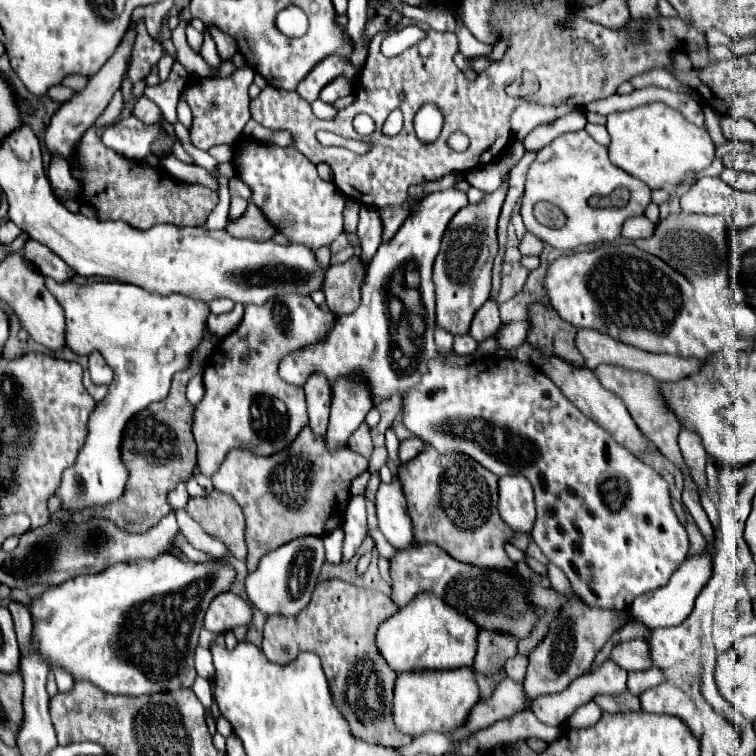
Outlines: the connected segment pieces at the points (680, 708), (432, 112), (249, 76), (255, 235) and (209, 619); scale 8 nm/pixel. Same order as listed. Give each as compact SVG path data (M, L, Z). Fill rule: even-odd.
M661 682L649 690L645 690L641 696L641 706L645 712L657 712L657 714L671 714L681 718L695 738L703 738L703 718L699 710L695 708L693 700L679 688L671 686L669 682Z
M433 104L423 106L415 116L415 132L417 132L417 138L423 144L435 142L439 138L439 134L441 134L441 126L443 126L441 110L437 106L433 106Z
M239 68L231 78L201 78L187 82L181 90L181 100L191 108L193 121L189 134L197 148L209 150L215 144L233 144L233 140L243 134L245 124L251 120L247 88L253 82L253 76L255 72L251 68Z
M249 202L243 216L229 220L225 230L235 238L251 238L251 240L269 240L277 232L253 202Z
M227 590L211 600L205 614L205 628L209 632L225 632L237 626L249 626L251 620L253 620L251 604Z

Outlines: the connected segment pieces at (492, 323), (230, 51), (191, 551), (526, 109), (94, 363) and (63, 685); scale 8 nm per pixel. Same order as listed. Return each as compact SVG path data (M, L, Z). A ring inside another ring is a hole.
M487 300L475 314L473 322L471 322L471 336L477 340L477 342L483 342L487 338L491 338L497 328L501 324L501 318L499 318L499 310L497 310L497 304L493 300Z
M209 26L209 34L211 38L215 40L217 44L217 52L219 52L219 58L223 58L225 62L231 60L235 54L237 54L237 40L231 36L231 34L225 34L221 32L217 26Z
M179 532L179 536L177 536L177 540L175 540L175 547L181 554L193 562L203 562L213 559L213 556L209 553L197 550L191 546L181 532Z
M521 104L515 112L513 112L513 134L515 138L523 140L537 124L541 122L553 122L559 116L571 112L575 108L541 108L535 104Z
M93 352L93 356L89 356L89 372L91 372L93 384L109 386L113 380L113 370L105 364L105 360L99 352Z
M53 670L53 672L55 672L55 678L57 678L59 692L69 692L69 688L73 688L73 678L67 672L61 672L61 670Z

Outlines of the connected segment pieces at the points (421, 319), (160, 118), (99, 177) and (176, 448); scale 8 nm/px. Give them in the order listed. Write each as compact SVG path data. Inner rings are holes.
M455 186L425 196L421 208L417 208L417 216L407 216L399 232L387 244L381 244L381 248L369 262L365 282L361 286L359 308L353 314L339 316L333 330L323 340L317 340L313 344L307 344L305 348L287 354L279 364L281 378L289 384L305 384L309 376L323 374L329 386L333 386L333 382L341 376L361 376L369 386L371 400L375 406L379 406L381 402L385 402L395 394L403 396L407 390L421 384L421 378L427 372L427 362L439 356L433 338L435 336L435 286L431 280L433 262L439 252L439 244L449 220L455 216L457 210L461 210L467 204L469 204L467 194L463 190L457 190Z
M142 95L135 103L133 114L145 124L161 122L165 130L174 137L174 127L169 124L161 113L159 107L145 95Z
M116 92L104 112L81 138L83 168L71 168L71 172L83 184L83 198L97 208L99 220L125 220L141 230L151 228L153 222L175 226L201 226L211 210L217 206L217 196L213 196L213 192L197 184L181 184L161 166L149 168L141 162L125 160L121 154L103 146L96 129L108 126L110 119L116 122L124 106L121 98L122 93Z
M201 342L197 346L197 350L191 354L191 364L185 372L177 372L173 376L173 382L171 382L171 390L169 390L169 396L161 402L155 402L151 404L149 408L145 408L143 412L139 412L137 416L133 416L133 420L127 424L127 430L125 430L125 440L123 440L123 460L129 468L129 480L127 480L127 486L125 486L125 492L121 496L121 500L113 502L111 504L111 512L107 512L107 518L113 520L121 530L127 530L127 532L147 532L149 528L153 528L161 518L165 518L167 514L171 514L171 506L167 504L167 494L175 488L175 484L179 480L185 480L191 470L197 466L197 444L195 444L195 436L193 436L193 412L195 412L195 406L187 400L185 396L185 386L187 382L195 376L195 374L201 374L203 370L203 364L207 360L207 356L213 352L213 344L209 342Z

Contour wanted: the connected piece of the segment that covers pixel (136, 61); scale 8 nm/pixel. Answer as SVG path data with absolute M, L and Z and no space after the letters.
M139 18L135 48L133 48L133 56L131 56L131 64L129 64L129 80L133 84L143 80L149 74L151 66L155 66L161 60L161 56L165 56L165 54L167 54L167 50L147 34L145 20Z

